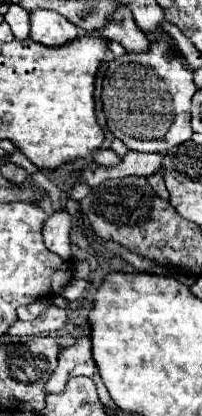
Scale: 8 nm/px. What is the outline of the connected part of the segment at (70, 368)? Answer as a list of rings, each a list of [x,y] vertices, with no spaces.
[[[81,336],[73,346],[63,348],[59,354],[59,364],[53,370],[49,382],[45,384],[45,392],[61,392],[65,382],[73,376],[93,376],[97,370],[95,360],[91,356],[91,340],[89,336]]]

